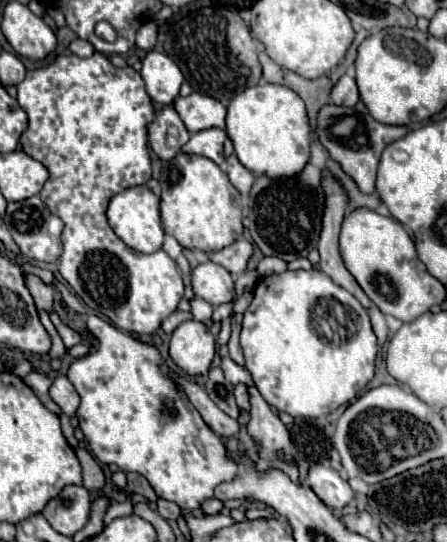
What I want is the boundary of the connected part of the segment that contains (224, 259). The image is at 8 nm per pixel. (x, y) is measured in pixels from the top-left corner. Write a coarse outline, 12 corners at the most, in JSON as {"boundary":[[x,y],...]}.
{"boundary":[[238,238],[224,250],[212,252],[212,262],[232,276],[246,270],[254,244]]}

